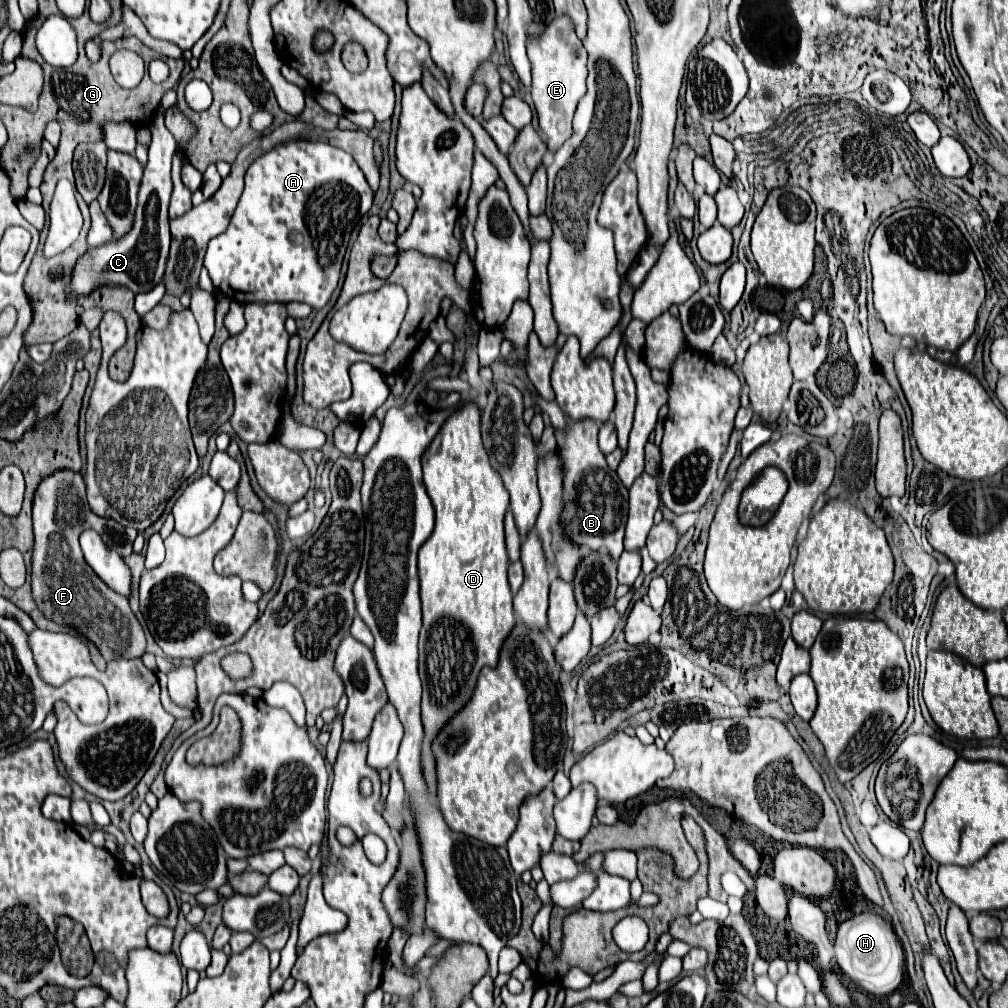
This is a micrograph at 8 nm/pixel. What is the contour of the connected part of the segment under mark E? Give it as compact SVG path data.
M567 16L555 18L539 38L531 38L527 42L529 58L533 64L533 86L531 98L535 106L535 114L539 120L539 128L545 134L545 144L549 152L555 152L563 146L565 140L573 134L573 114L579 100L585 96L585 78L587 78L587 52L581 40L575 34L573 24Z

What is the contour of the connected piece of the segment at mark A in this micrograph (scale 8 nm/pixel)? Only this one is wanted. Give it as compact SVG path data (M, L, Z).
M291 140L259 156L245 174L245 190L229 228L215 236L205 254L205 268L215 288L227 298L249 302L305 302L321 310L337 288L343 254L353 226L369 212L373 190L351 154L325 142Z

